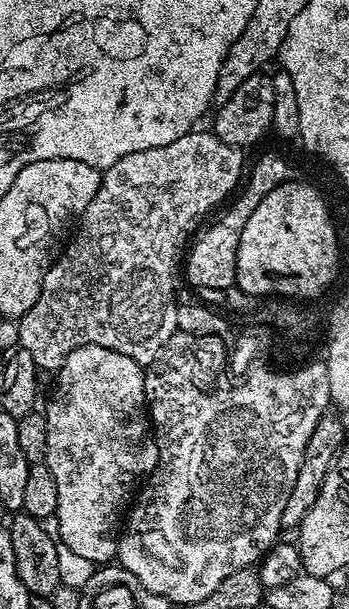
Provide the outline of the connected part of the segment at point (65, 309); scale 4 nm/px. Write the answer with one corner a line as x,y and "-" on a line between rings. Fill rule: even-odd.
192,129
186,135
177,137
177,141
169,141
169,145
157,145
157,149
141,149
141,153
129,153
129,157
121,157
121,161
117,161
117,165
106,168
102,172
103,180
100,183
98,180
89,205
83,210
83,214
74,228
69,242
62,248
59,258
51,266
49,273
45,273
45,281
41,285
41,297
37,297
33,309
29,309
29,313
25,313
17,323
17,327
19,327
18,346
29,349
29,354
32,355
33,361
39,367
40,372
47,373
47,371
51,371
50,373
57,373
61,369
65,357
69,357
69,353
73,353
73,349
81,349
85,345
101,345
105,349
125,353
125,357
133,357
133,361
137,361
140,365
150,365
159,356
161,348
179,331
177,325
179,303
177,298
175,299
175,262
178,259
180,262
181,259
179,242
182,241
183,234
206,211
213,210
231,190
234,192
240,186
245,175
245,163
243,167
244,152
240,148
225,145
225,141
221,141
215,136
214,130
199,130

